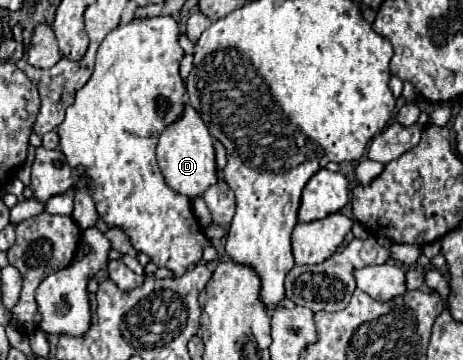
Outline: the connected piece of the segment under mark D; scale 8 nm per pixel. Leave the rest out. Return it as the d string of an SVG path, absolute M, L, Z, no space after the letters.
M185 103L181 117L161 133L159 145L157 145L157 161L159 161L161 173L167 181L167 185L173 191L177 191L177 193L181 193L189 199L203 195L203 191L207 187L217 183L213 137L209 135L209 131L207 131L203 119L199 117L199 113L189 103Z

